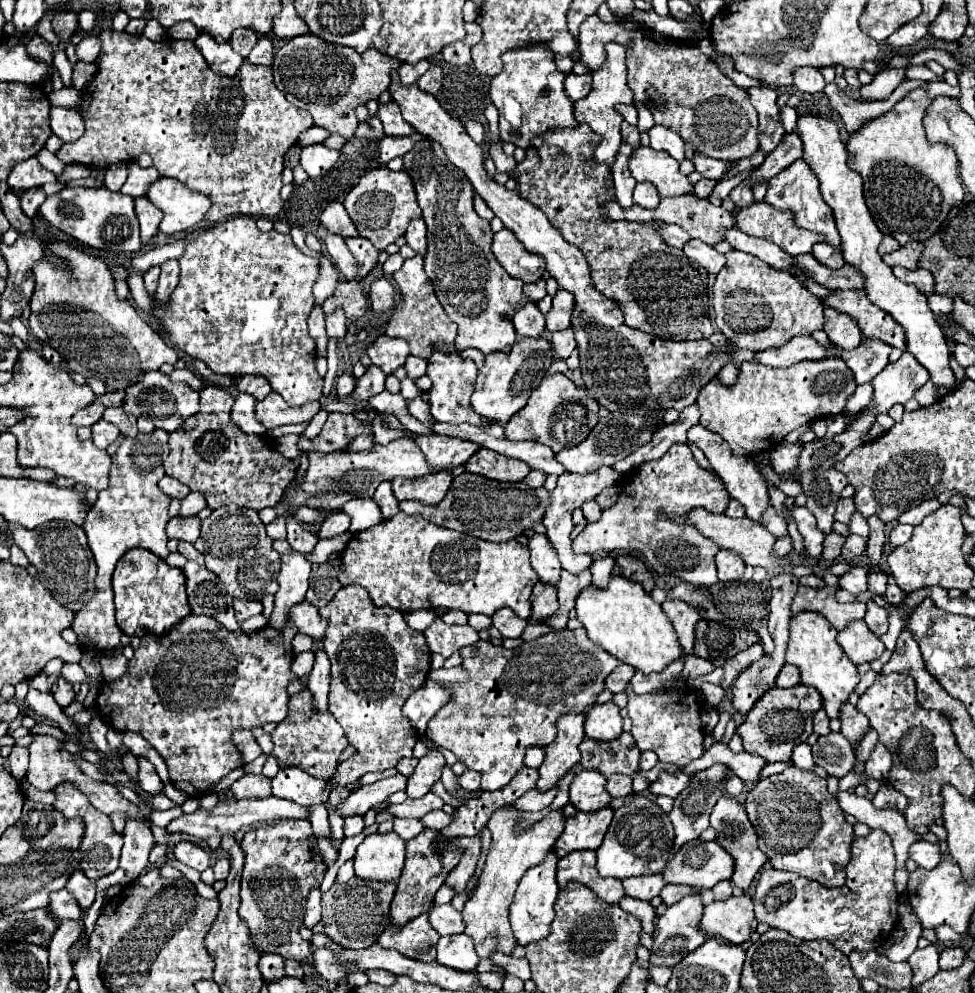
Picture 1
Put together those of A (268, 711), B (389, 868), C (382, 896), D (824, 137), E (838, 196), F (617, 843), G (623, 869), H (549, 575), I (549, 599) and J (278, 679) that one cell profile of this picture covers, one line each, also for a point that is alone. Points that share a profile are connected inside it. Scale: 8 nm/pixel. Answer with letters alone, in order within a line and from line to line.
A J
B
C
D E
F G
H
I

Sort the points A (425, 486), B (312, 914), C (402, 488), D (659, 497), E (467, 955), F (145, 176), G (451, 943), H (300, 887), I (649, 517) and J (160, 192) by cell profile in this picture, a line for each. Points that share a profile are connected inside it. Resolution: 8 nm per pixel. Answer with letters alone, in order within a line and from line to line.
A C
B
D I
E G
F
H
J

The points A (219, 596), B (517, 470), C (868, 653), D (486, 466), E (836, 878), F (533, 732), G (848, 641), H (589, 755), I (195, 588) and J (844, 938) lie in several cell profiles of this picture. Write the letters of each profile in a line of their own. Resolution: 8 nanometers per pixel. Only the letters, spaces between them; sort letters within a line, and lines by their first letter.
A I
B D
C G
E
F
H
J

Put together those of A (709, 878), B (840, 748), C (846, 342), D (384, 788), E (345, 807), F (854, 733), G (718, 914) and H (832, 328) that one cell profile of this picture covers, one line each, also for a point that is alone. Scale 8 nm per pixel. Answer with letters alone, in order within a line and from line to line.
A
B
C H
D E
F
G

